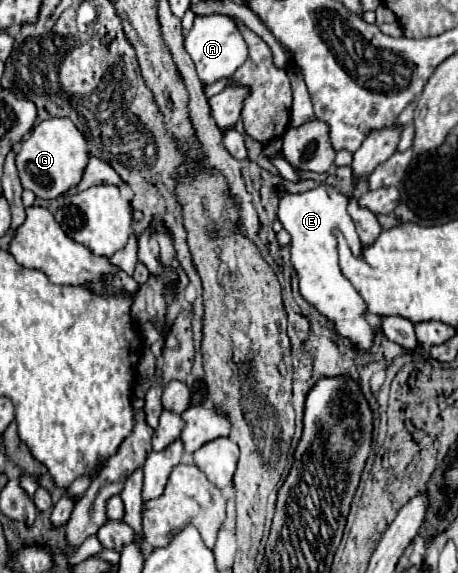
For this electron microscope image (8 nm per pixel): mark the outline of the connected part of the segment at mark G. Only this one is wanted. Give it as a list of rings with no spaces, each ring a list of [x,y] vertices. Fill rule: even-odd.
[[[52,117],[38,123],[32,129],[30,139],[22,143],[22,149],[16,155],[16,167],[22,179],[22,187],[30,189],[36,197],[42,199],[56,199],[66,189],[78,185],[86,161],[88,161],[88,149],[86,143],[82,141],[82,133],[70,119],[64,117]]]

